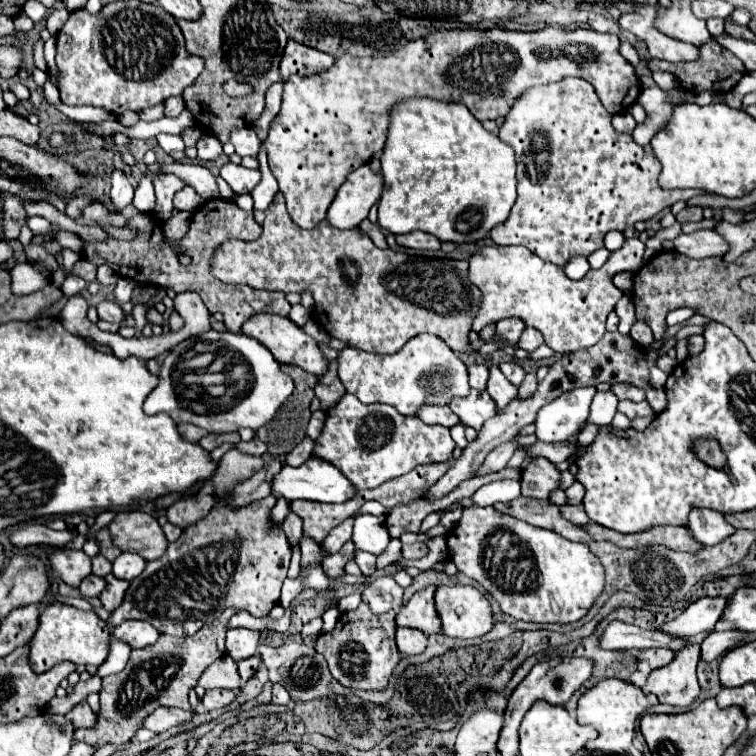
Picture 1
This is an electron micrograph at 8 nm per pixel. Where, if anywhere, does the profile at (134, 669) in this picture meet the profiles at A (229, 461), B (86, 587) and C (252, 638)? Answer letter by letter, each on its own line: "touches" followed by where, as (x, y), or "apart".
A: touches (203, 626)
B: apart
C: touches (224, 640)

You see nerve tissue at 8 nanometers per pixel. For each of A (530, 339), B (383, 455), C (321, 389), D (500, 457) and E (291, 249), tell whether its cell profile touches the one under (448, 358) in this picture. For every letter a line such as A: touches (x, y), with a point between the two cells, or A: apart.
A: apart
B: touches (381, 403)
C: touches (339, 378)
D: apart
E: touches (406, 343)

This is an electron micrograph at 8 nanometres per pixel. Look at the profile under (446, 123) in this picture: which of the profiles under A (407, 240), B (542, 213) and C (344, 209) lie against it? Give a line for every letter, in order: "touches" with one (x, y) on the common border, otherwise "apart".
A: touches (423, 231)
B: touches (515, 179)
C: touches (383, 185)

